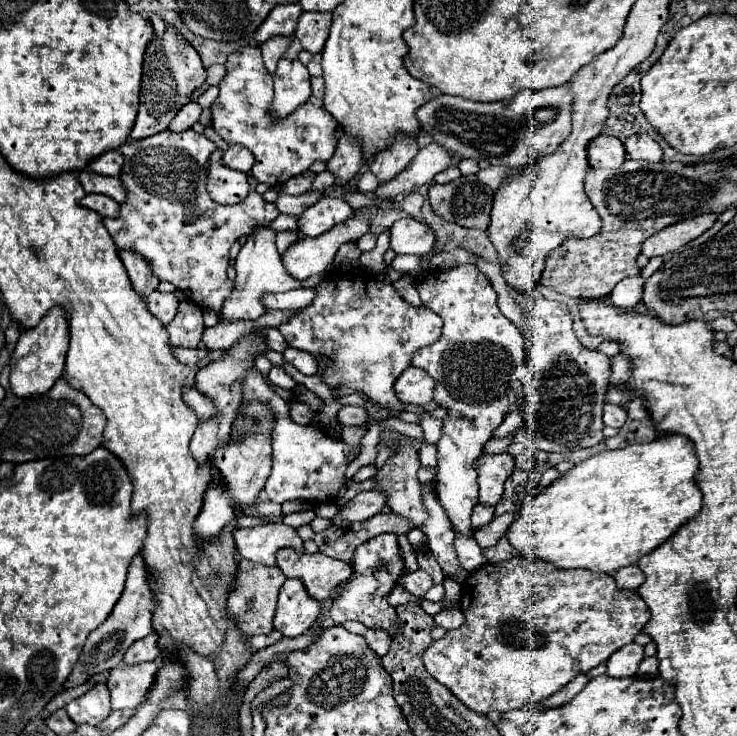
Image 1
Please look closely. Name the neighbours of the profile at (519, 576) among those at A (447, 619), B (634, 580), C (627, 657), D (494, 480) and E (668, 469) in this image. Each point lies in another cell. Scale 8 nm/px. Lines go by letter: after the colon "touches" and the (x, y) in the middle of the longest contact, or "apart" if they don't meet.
A: touches (464, 621)
B: touches (622, 587)
C: touches (618, 649)
D: apart
E: touches (564, 569)

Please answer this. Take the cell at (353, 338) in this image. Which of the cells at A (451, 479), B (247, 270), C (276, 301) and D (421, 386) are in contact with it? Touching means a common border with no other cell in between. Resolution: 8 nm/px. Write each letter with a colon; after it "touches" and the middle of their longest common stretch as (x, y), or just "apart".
A: touches (440, 333)
B: touches (321, 282)
C: touches (311, 302)
D: touches (395, 382)

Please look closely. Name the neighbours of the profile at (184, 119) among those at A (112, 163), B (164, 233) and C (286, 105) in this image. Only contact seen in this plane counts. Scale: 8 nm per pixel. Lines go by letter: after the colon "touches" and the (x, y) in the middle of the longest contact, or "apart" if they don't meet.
A: apart
B: touches (180, 131)
C: apart

